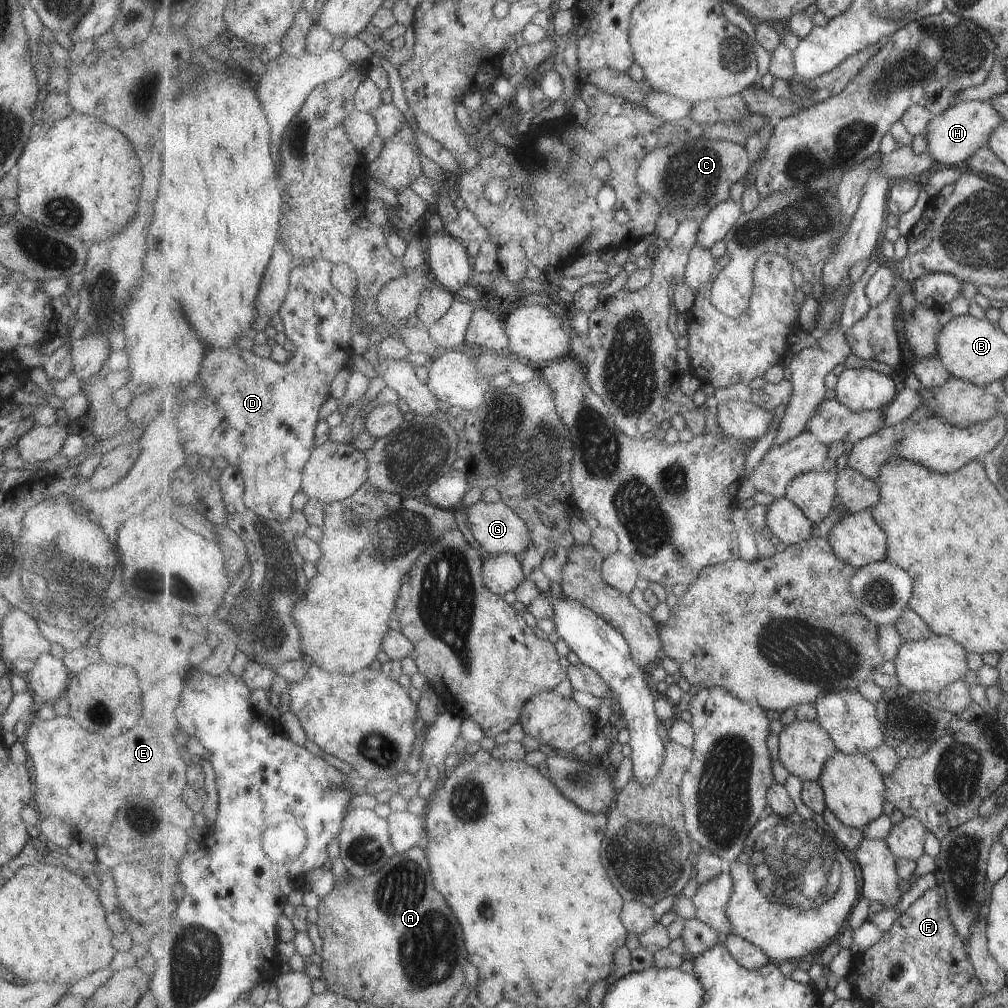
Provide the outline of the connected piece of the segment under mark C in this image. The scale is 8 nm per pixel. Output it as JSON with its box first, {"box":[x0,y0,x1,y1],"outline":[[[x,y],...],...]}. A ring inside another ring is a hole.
{"box":[637,140,751,222],"outline":[[[689,140],[661,146],[649,152],[639,166],[637,178],[645,194],[661,200],[661,215],[673,214],[677,222],[707,218],[710,211],[731,196],[731,185],[745,178],[751,156],[743,144],[729,140]]]}

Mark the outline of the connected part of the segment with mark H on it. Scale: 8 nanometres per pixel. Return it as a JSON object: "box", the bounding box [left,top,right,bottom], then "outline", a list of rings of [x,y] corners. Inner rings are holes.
{"box":[927,100,1001,166],"outline":[[[973,100],[957,103],[944,114],[934,116],[927,126],[928,152],[939,162],[938,166],[964,166],[975,150],[987,146],[987,138],[997,126],[1001,126],[1001,114],[991,106],[989,100]]]}

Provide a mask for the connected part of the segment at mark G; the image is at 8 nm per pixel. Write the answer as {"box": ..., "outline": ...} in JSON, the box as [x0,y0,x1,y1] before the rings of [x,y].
{"box":[466,500,533,556],"outline":[[[501,500],[497,503],[478,501],[476,504],[466,508],[467,523],[473,537],[489,555],[499,556],[499,554],[515,554],[526,552],[533,547],[533,534],[529,526],[513,512],[505,502]]]}

